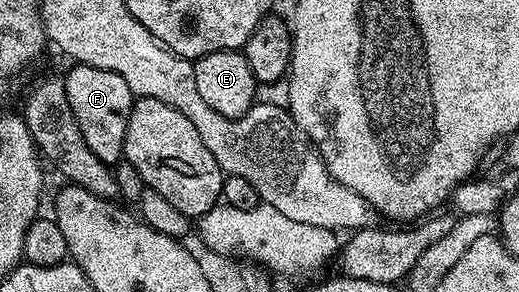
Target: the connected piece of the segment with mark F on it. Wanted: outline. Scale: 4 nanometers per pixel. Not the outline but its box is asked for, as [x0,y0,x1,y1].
[65,64,135,164]

